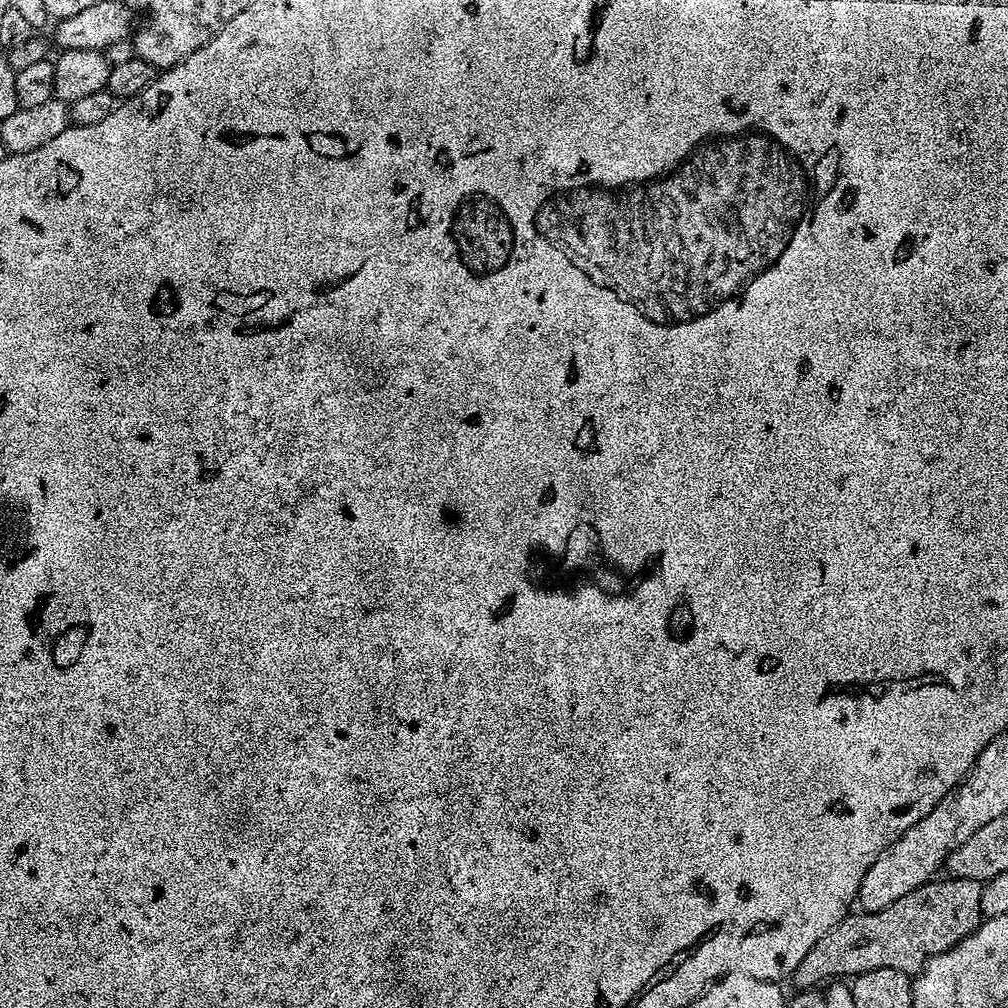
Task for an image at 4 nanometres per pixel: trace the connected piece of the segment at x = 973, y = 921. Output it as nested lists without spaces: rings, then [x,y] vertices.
[[[933,878],[927,884],[910,890],[910,894],[902,894],[902,898],[898,898],[898,902],[886,906],[886,910],[861,911],[860,916],[849,914],[845,920],[838,922],[838,926],[834,926],[834,930],[830,930],[830,934],[822,934],[822,938],[818,938],[818,942],[814,942],[810,954],[806,954],[806,958],[802,958],[802,962],[798,962],[798,970],[794,970],[790,977],[793,989],[812,990],[833,978],[855,978],[862,975],[863,972],[882,970],[883,968],[915,974],[923,970],[924,963],[931,956],[942,954],[953,948],[958,942],[962,942],[962,938],[969,936],[979,926],[982,919],[980,915],[981,881],[959,878],[940,879]]]

